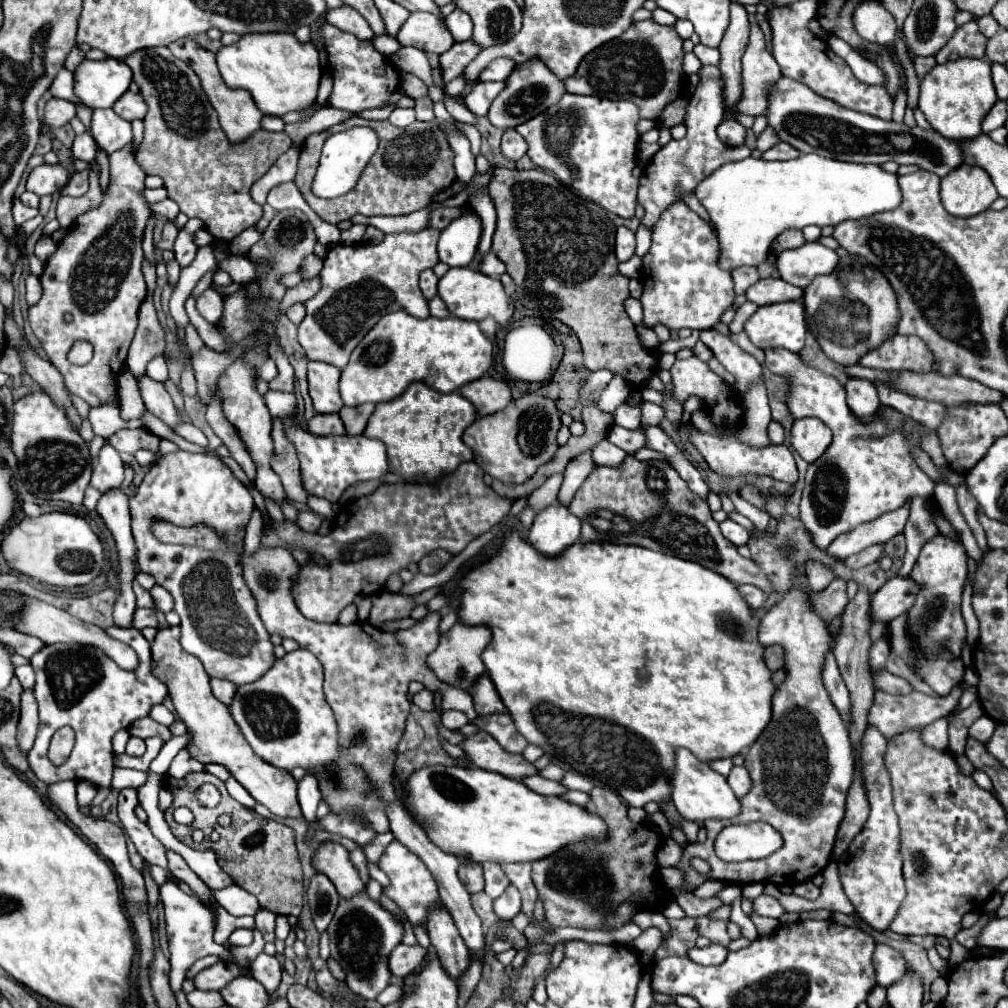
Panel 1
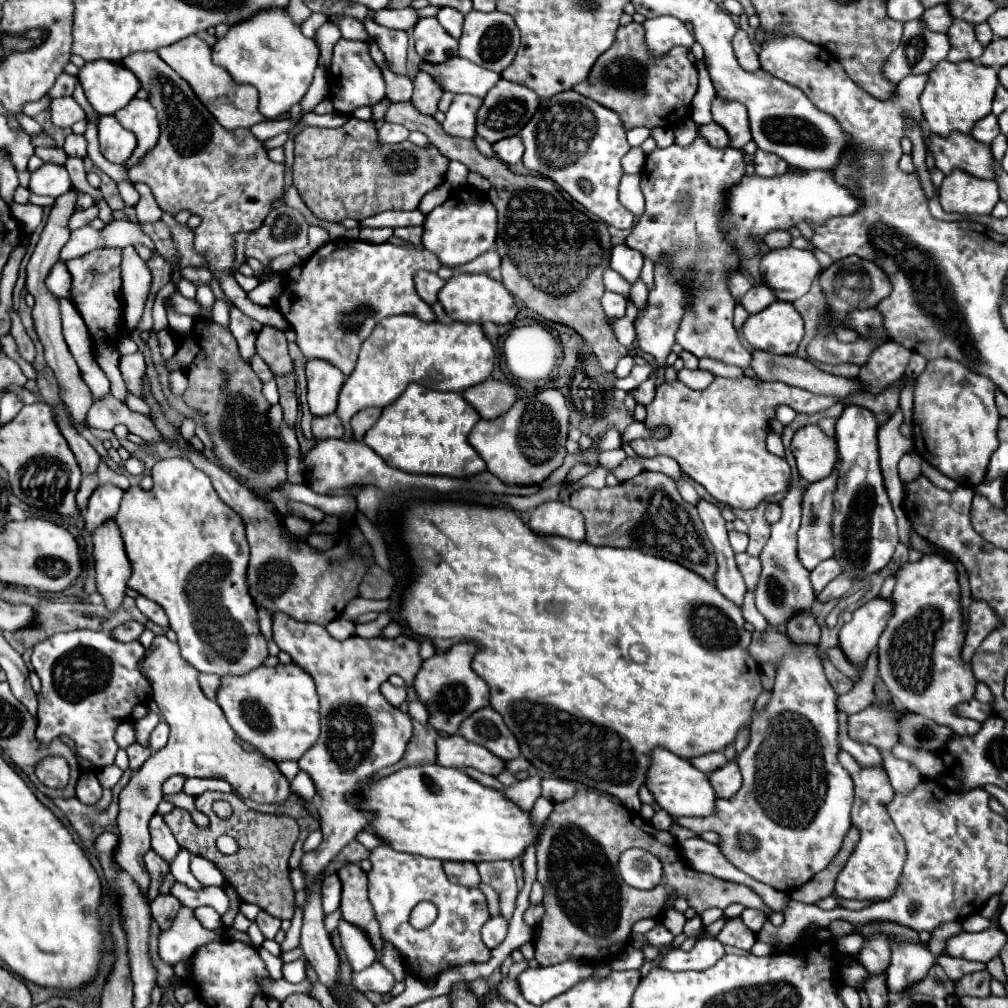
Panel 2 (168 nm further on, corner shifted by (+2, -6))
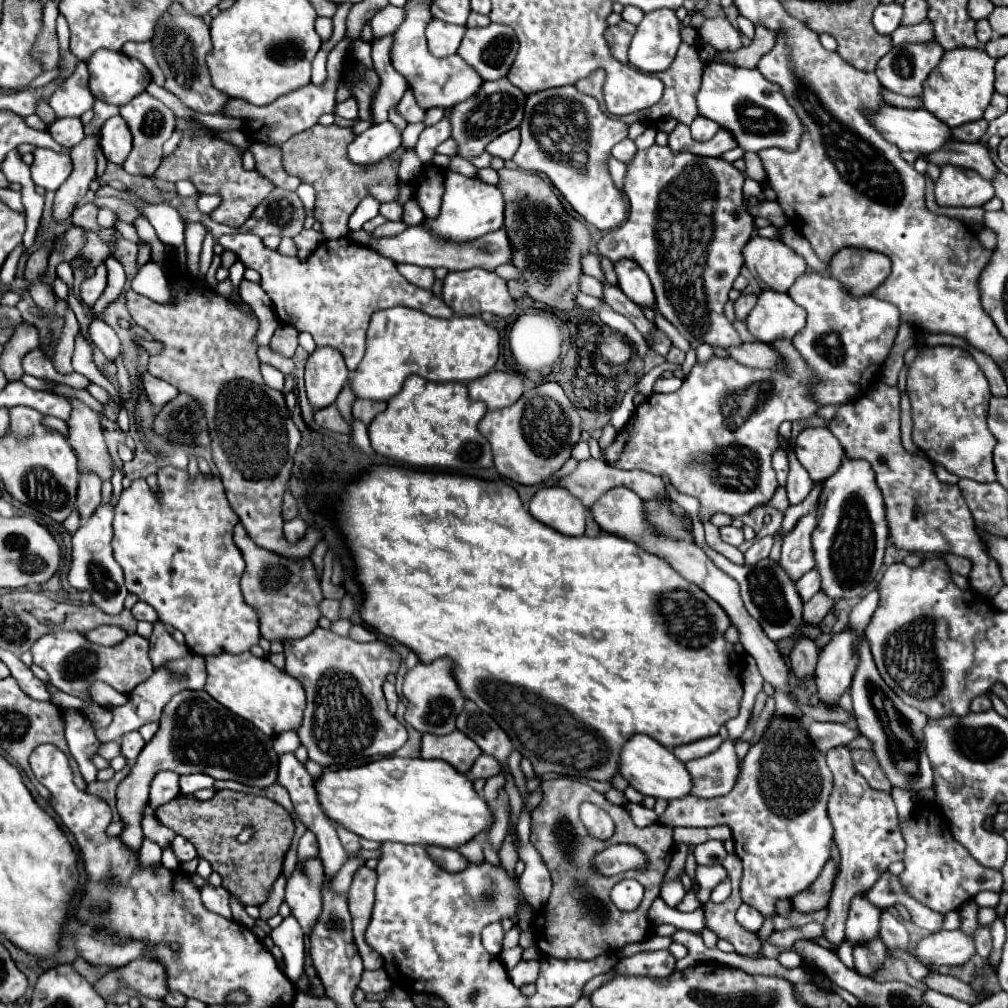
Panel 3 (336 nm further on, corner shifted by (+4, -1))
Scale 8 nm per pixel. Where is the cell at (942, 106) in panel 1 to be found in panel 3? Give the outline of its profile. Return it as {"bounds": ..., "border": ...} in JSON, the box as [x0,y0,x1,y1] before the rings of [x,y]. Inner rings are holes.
{"bounds":[922,47,996,129],"border":[[[980,47],[946,51],[940,59],[940,65],[928,75],[924,83],[922,101],[926,109],[952,129],[982,119],[994,93],[994,63],[996,59],[986,55],[986,51]]]}

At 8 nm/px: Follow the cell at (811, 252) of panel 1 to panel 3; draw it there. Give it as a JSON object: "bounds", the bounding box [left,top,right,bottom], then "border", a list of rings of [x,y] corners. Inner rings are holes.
{"bounds":[742,237,806,293],"border":[[[752,237],[742,249],[744,265],[756,273],[766,289],[786,293],[794,277],[802,275],[806,261],[778,239]]]}

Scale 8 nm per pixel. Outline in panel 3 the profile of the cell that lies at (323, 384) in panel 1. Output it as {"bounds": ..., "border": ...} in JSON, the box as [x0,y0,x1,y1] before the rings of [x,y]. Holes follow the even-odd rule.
{"bounds":[306,347,348,409],"border":[[[318,347],[306,363],[306,393],[316,409],[332,405],[348,381],[344,359],[332,347]]]}

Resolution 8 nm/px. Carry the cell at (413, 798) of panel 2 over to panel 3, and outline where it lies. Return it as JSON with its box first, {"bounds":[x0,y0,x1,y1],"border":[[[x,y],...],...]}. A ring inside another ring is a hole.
{"bounds":[314,757,492,847],"border":[[[384,757],[360,767],[322,771],[314,781],[314,789],[326,817],[342,825],[344,829],[378,843],[398,841],[406,845],[438,845],[438,847],[460,847],[474,839],[480,831],[492,825],[492,809],[480,797],[466,775],[458,773],[446,761],[424,761],[424,759],[402,759],[402,757]]]}

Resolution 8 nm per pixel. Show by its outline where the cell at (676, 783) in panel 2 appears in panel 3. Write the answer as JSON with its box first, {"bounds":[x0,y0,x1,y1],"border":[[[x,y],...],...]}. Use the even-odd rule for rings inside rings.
{"bounds":[618,733,690,799],"border":[[[636,733],[632,735],[620,751],[620,761],[618,761],[618,771],[620,775],[642,795],[650,795],[654,799],[680,799],[684,795],[690,793],[690,775],[684,767],[684,763],[680,759],[676,759],[676,755],[666,749],[664,745],[660,745],[658,741]]]}

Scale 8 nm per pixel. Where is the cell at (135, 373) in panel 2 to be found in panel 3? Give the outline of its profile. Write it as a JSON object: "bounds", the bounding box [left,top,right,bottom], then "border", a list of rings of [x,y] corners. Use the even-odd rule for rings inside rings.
{"bounds":[88,319,120,361],"border":[[[92,319],[90,327],[88,327],[88,337],[90,341],[112,361],[118,353],[120,353],[120,339],[114,333],[114,329],[104,323],[102,319]]]}

